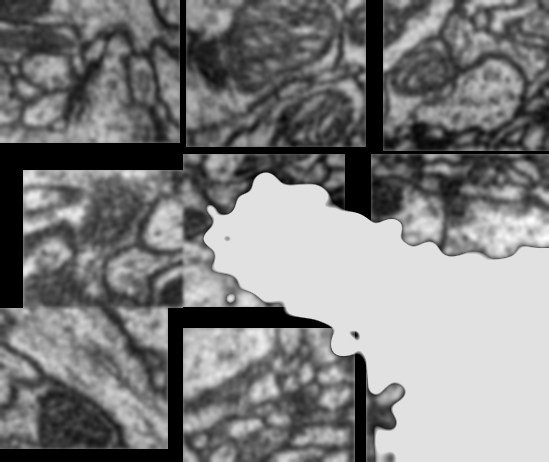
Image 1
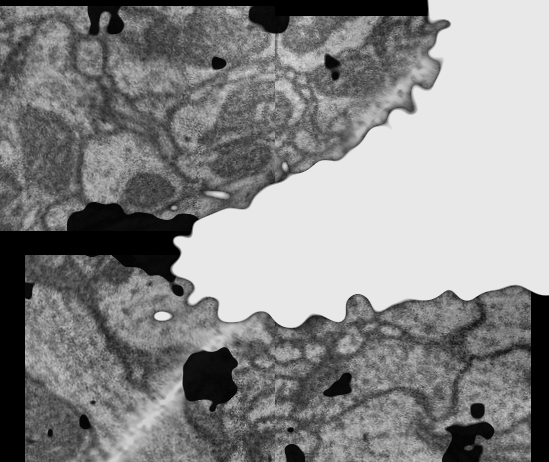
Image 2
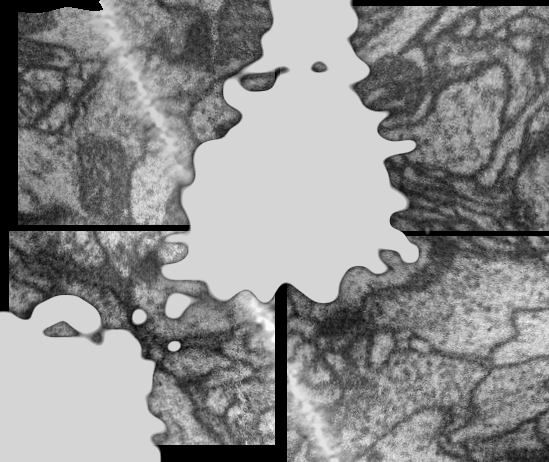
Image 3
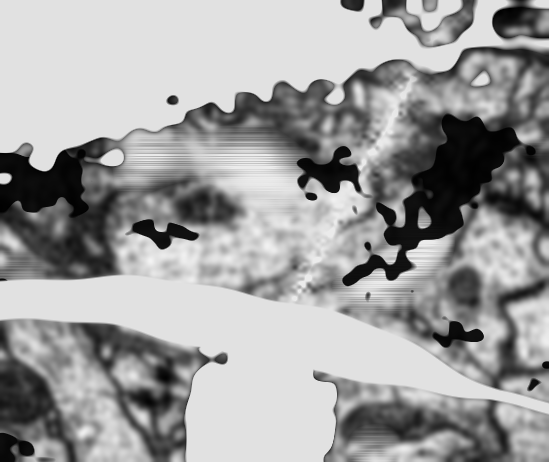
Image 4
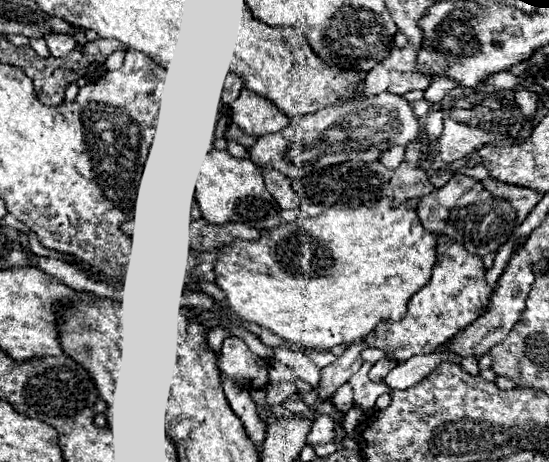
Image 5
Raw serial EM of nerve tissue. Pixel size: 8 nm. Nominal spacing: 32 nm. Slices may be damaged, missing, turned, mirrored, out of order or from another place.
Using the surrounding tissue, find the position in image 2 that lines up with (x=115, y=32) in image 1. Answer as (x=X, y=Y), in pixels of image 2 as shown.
(x=54, y=10)

